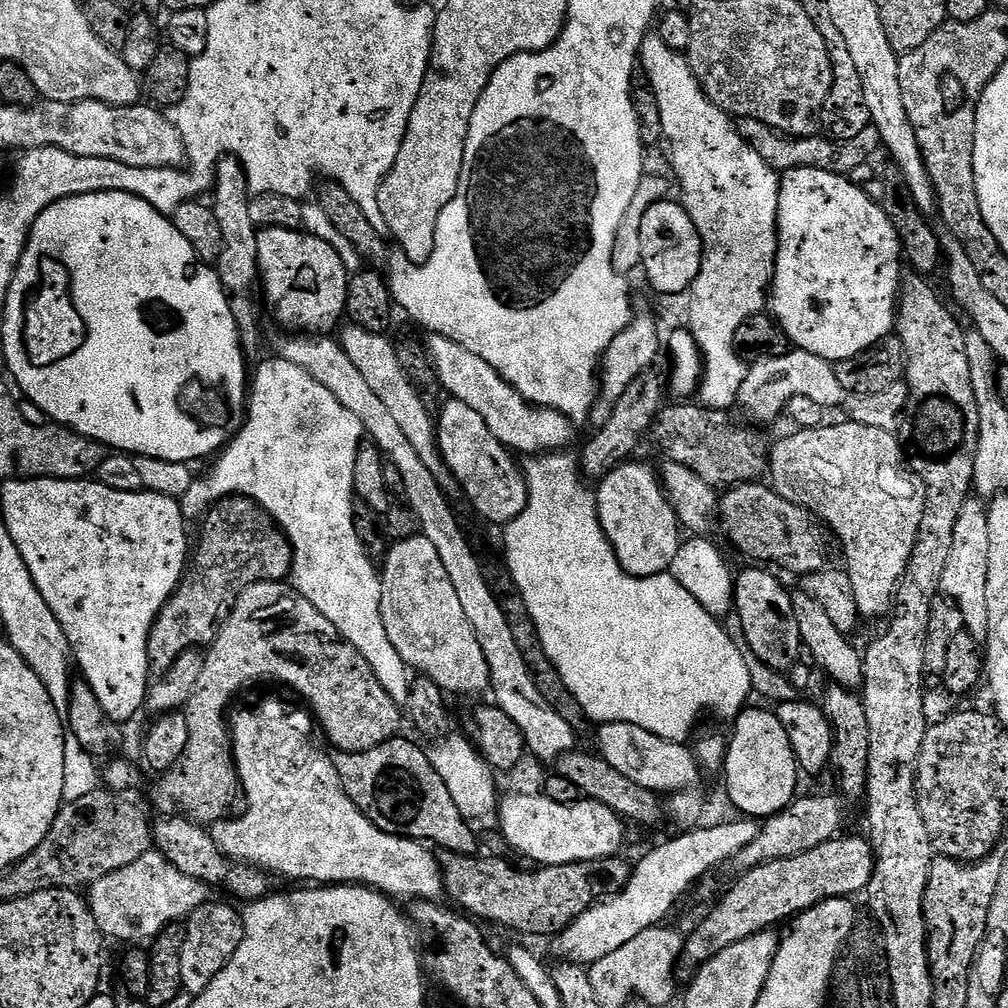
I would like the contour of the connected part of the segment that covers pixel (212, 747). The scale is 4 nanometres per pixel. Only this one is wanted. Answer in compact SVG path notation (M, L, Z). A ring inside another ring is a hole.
M259 580L236 599L232 613L220 626L211 644L207 645L202 674L194 685L194 694L190 694L190 702L182 709L186 726L190 726L190 742L182 758L178 758L166 774L167 779L172 779L173 798L185 808L181 809L205 826L211 826L229 815L228 807L235 802L236 796L238 800L240 788L236 760L232 757L230 724L227 719L224 721L224 711L247 684L256 684L259 680L277 680L293 688L312 707L313 714L328 731L328 740L333 744L331 747L337 752L365 752L399 733L396 731L400 728L400 716L402 720L401 705L393 702L390 694L382 690L382 682L374 678L374 670L370 670L366 658L350 646L338 626L323 616L291 583Z

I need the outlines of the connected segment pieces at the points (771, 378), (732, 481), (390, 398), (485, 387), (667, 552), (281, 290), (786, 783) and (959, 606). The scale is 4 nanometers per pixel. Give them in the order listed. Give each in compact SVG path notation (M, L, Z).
M790 350L781 356L767 356L751 361L746 378L742 382L738 404L739 407L744 407L749 421L757 420L752 421L757 425L768 424L771 420L785 415L790 398L795 396L811 398L826 410L839 409L846 399L846 394L838 383L836 369L829 361L809 352Z
M699 402L672 403L660 409L650 431L650 440L660 447L664 460L690 466L702 482L717 490L734 488L737 484L755 484L769 475L770 444L764 441L762 433L755 432L760 430L731 420L727 411L705 408Z
M348 324L340 334L340 341L343 349L346 350L350 362L361 371L362 378L366 379L369 387L372 387L374 394L390 410L390 415L398 421L398 427L402 434L406 434L410 446L418 453L418 458L434 474L438 486L443 490L444 495L449 498L459 497L461 495L460 483L456 480L454 474L448 469L444 456L440 452L440 445L436 442L437 421L428 413L425 397L421 396L416 388L410 383L408 376L402 370L401 363L398 362L398 356L395 343L388 336L379 332L362 330L360 327Z
M435 334L429 335L426 340L428 357L436 368L436 379L439 387L448 391L447 395L458 402L466 402L470 410L474 410L486 422L490 434L498 438L505 448L513 453L528 452L524 454L540 454L545 450L560 450L572 436L574 425L567 420L560 412L552 408L540 408L530 403L518 390L514 390L486 362L486 358L478 358L478 354L470 354L466 346L458 346L445 336Z
M620 463L613 472L606 474L604 480L599 481L594 492L598 518L606 538L627 576L662 576L671 569L674 554L678 554L678 550L682 546L682 529L664 494L664 489L660 487L657 469L651 468L648 464L632 463Z
M262 228L256 233L258 238L259 283L264 283L264 300L272 311L272 316L284 328L292 328L296 334L328 334L345 315L346 290L350 273L342 266L342 258L334 246L326 246L322 238L311 236L309 232L295 228Z
M748 706L736 717L732 728L732 740L727 741L724 754L724 767L722 777L724 784L728 787L728 800L737 808L739 815L744 818L767 818L778 814L797 799L796 783L802 777L802 769L796 762L796 755L790 746L790 738L786 735L786 730L782 727L782 722L778 722L775 711L764 708L752 708Z
M967 498L958 510L958 520L954 522L954 539L950 541L950 558L946 558L946 570L942 570L940 592L956 602L956 609L964 619L964 631L981 642L988 639L986 570L990 570L988 509L979 499Z

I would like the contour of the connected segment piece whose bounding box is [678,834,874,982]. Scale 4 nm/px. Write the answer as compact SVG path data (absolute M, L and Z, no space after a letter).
M841 834L835 840L822 842L822 846L814 846L806 854L778 858L747 869L717 902L716 909L692 933L687 933L684 953L680 956L679 979L691 980L693 970L701 968L714 954L722 954L726 946L734 946L734 942L775 929L775 924L783 925L824 900L852 898L855 892L863 893L872 877L873 863L872 846L863 835Z

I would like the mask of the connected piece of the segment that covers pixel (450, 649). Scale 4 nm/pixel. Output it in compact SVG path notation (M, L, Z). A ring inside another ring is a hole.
M424 535L397 539L387 549L382 560L380 589L382 626L386 626L394 650L402 654L409 669L429 676L448 694L480 692L489 687L486 654L482 654L482 646L478 646L478 638L474 638L474 630L470 622L466 622L466 613L442 567L438 550L434 550Z

